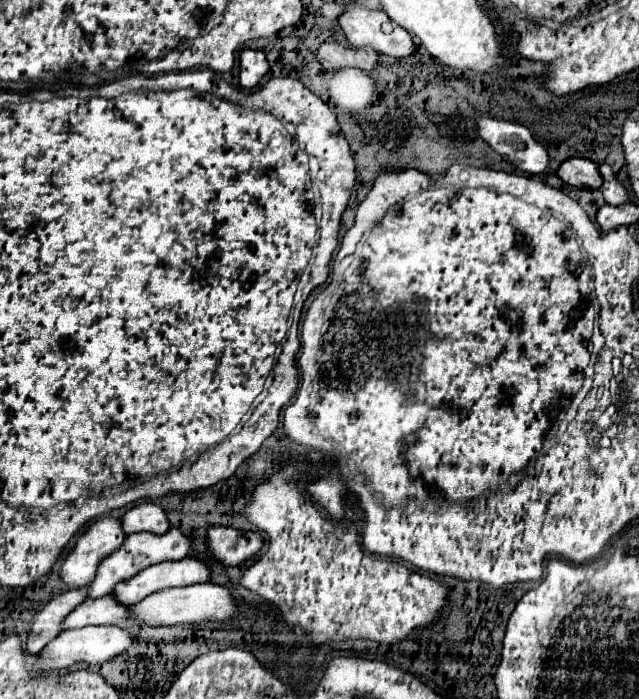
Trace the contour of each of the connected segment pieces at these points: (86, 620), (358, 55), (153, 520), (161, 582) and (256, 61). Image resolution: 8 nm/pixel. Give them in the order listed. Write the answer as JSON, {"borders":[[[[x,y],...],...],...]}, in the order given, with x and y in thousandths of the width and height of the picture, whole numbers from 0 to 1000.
{"borders":[[[[164,851],[158,857],[136,857],[121,871],[114,871],[95,891],[95,900],[117,900],[117,897],[136,897],[136,894],[177,894],[199,888],[202,874],[199,868],[177,866],[174,854]]],[[[505,62],[496,70],[496,87],[512,99],[524,102],[534,96],[562,96],[581,102],[590,93],[593,79],[584,70],[568,67],[537,67],[531,62]]],[[[221,720],[189,740],[189,754],[196,765],[221,763],[221,760],[255,765],[264,757],[264,745],[252,725],[239,720]]],[[[290,797],[283,803],[261,803],[224,814],[211,825],[183,834],[171,851],[189,866],[208,866],[224,854],[261,843],[261,840],[293,840],[305,834],[321,834],[327,828],[327,811],[318,803]]],[[[380,70],[374,76],[374,113],[380,127],[396,127],[418,102],[421,102],[421,90],[412,73]]]]}

